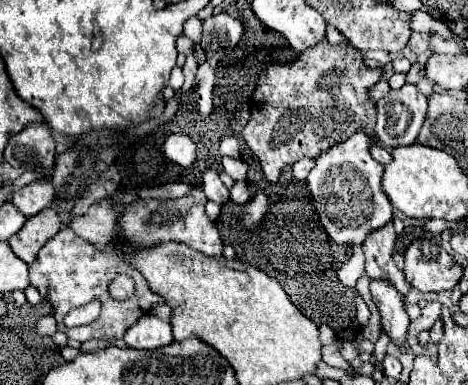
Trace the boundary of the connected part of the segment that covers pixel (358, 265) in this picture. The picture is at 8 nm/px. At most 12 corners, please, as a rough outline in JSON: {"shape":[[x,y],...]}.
{"shape":[[360,246],[344,263],[342,274],[365,273],[365,256]]}

